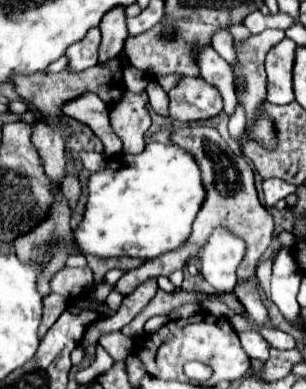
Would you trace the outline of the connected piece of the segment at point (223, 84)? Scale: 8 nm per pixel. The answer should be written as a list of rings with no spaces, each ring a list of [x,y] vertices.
[[[212,46],[198,48],[198,54],[194,54],[196,66],[200,70],[200,78],[206,82],[214,84],[222,98],[224,98],[224,112],[228,116],[234,114],[236,110],[236,94],[232,90],[232,74],[230,74],[230,64],[218,56],[218,52]]]

